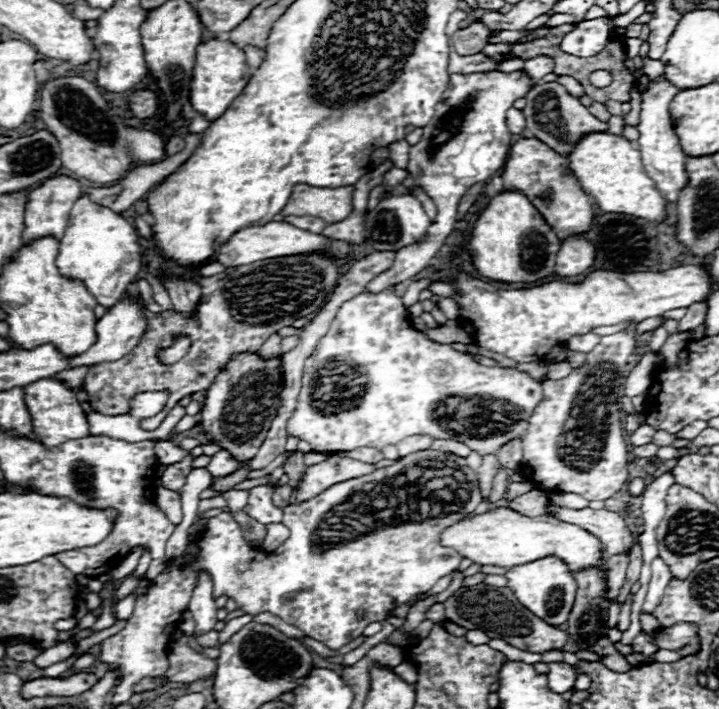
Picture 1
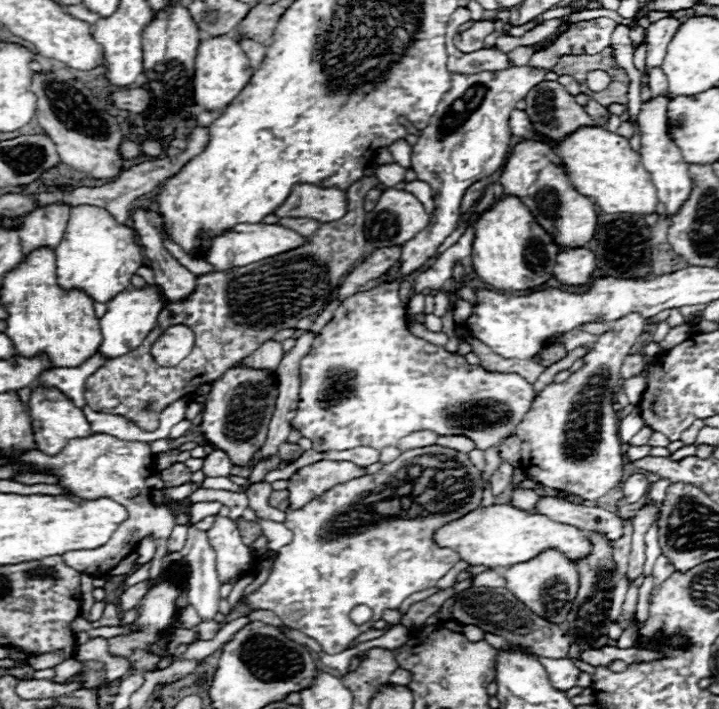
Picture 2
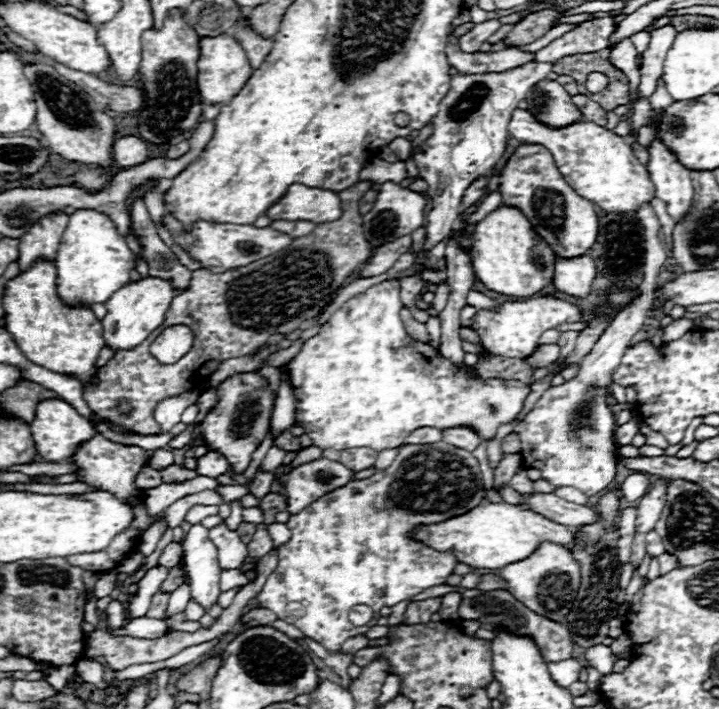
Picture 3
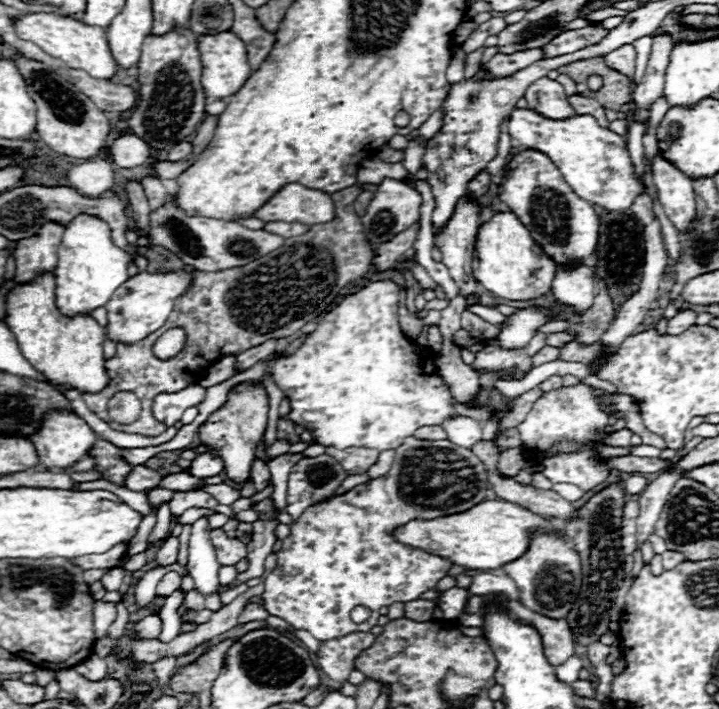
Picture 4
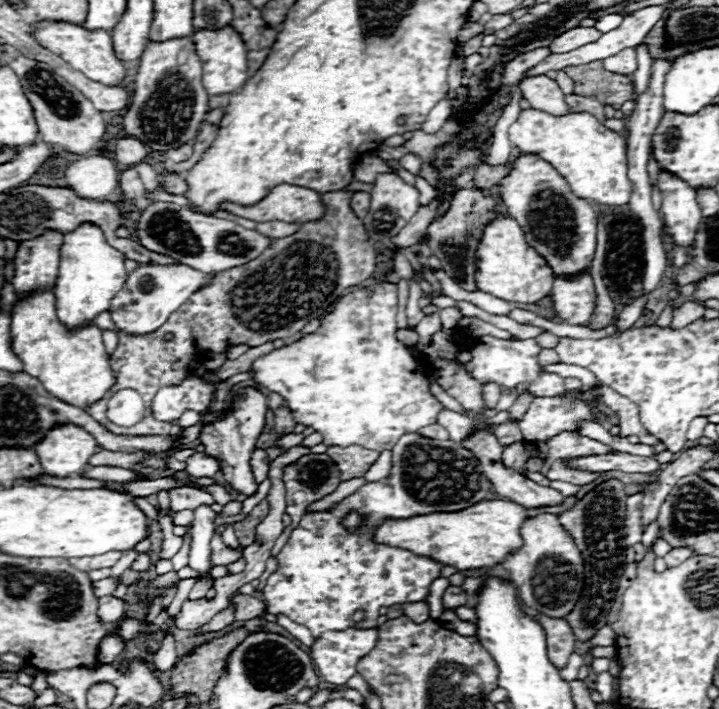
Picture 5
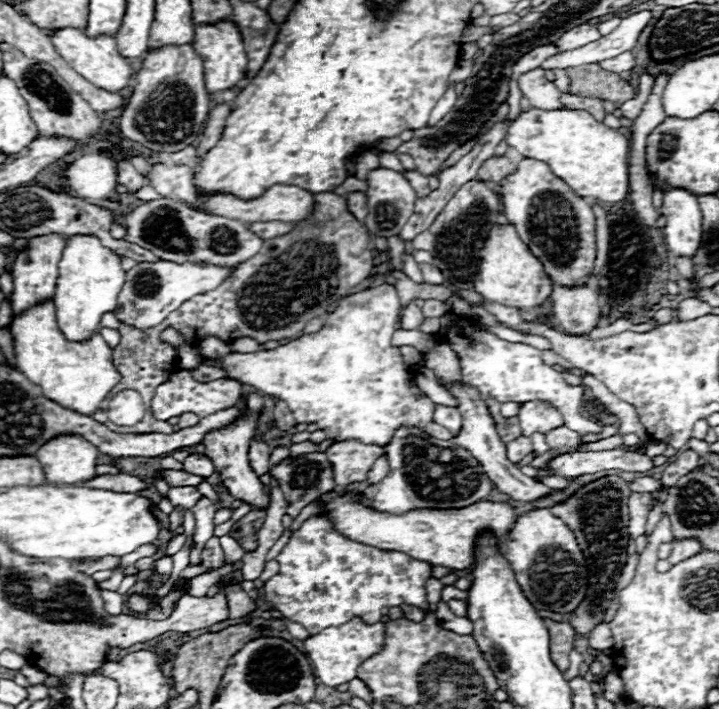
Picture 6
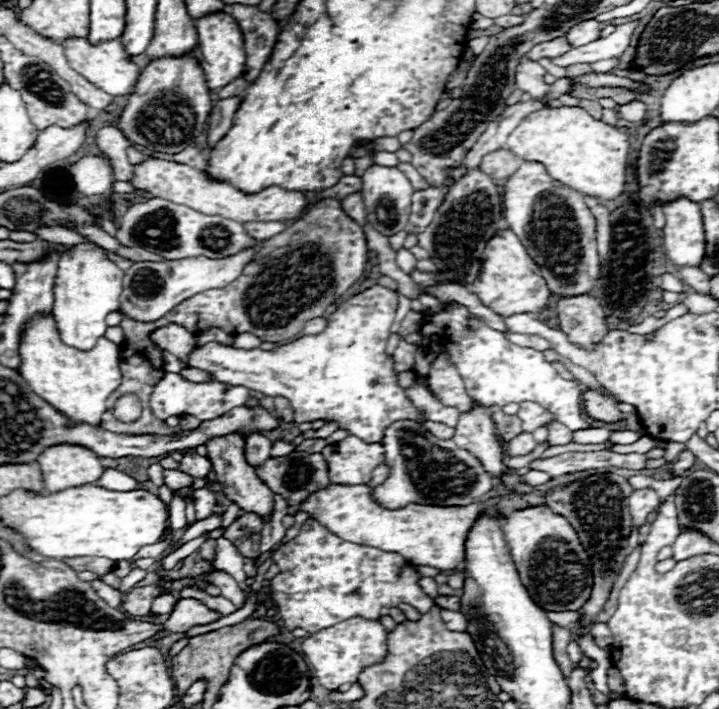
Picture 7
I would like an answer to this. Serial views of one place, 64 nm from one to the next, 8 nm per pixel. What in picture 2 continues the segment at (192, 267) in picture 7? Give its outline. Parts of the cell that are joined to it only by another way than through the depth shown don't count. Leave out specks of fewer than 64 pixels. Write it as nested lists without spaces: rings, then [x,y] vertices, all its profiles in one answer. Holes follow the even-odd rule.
[[[146,286],[142,290],[130,290],[130,292],[120,292],[114,296],[114,300],[108,306],[108,312],[100,318],[100,332],[102,332],[102,344],[98,352],[106,358],[118,358],[122,354],[128,354],[130,350],[138,348],[146,334],[154,328],[156,316],[162,312],[164,302],[160,300],[158,292],[152,286]]]

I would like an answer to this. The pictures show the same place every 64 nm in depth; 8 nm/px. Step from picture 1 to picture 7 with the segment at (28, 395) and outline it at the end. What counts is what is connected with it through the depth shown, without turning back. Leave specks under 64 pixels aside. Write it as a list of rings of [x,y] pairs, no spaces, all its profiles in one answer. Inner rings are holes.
[[[54,444],[46,448],[36,460],[42,468],[46,492],[58,492],[96,482],[104,468],[98,454],[78,444]]]

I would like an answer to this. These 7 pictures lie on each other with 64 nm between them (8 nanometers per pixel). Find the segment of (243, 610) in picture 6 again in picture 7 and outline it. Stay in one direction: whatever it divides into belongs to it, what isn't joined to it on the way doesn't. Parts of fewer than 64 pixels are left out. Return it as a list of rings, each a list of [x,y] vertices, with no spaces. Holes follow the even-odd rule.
[[[214,570],[214,572],[210,574],[210,584],[218,586],[218,588],[222,590],[222,596],[228,598],[236,608],[242,608],[242,606],[244,606],[244,602],[246,602],[246,592],[236,584],[236,580],[234,580],[230,574],[226,574],[226,572],[222,572],[222,570]]]

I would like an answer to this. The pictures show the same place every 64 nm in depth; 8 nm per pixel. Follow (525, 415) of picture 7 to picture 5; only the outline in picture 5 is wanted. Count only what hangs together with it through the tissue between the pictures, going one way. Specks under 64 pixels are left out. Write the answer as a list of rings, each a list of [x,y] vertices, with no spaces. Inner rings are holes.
[[[582,390],[566,392],[566,396],[552,398],[536,398],[524,418],[518,422],[518,428],[526,442],[548,438],[560,432],[578,432],[578,424],[582,420],[594,420],[592,404],[588,400],[572,400],[568,394],[580,394]]]

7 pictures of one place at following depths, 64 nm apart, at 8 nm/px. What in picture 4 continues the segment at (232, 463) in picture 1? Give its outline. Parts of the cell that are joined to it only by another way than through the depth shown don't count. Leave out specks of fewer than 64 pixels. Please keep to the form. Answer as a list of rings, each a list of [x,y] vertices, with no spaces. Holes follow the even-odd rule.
[[[204,452],[192,460],[192,466],[188,470],[196,478],[212,478],[212,476],[218,476],[224,472],[224,462],[218,456]]]

